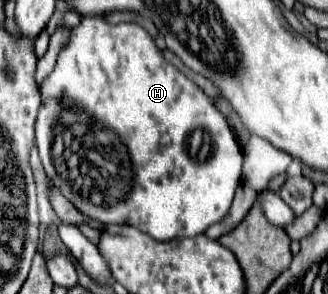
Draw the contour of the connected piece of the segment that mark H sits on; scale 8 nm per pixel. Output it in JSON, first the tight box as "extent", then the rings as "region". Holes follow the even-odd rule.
{"extent":[35,17,243,241],"region":[[[83,17],[81,25],[73,27],[71,41],[59,53],[53,73],[41,83],[41,107],[35,121],[35,139],[47,177],[83,215],[103,225],[133,225],[159,241],[193,237],[221,221],[227,215],[233,193],[241,183],[243,155],[227,119],[191,79],[163,59],[151,35],[137,23],[111,25],[103,17]],[[65,101],[67,107],[85,109],[101,127],[91,123],[91,119],[83,127],[69,127],[71,133],[75,133],[73,129],[79,129],[79,135],[73,137],[73,147],[63,157],[55,157],[53,163],[53,127],[59,123]],[[87,159],[95,161],[95,167],[79,167]]]}

